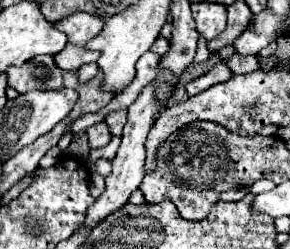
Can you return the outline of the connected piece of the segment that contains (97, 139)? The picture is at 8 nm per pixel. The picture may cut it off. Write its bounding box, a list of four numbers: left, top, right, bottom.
[87,122,113,148]

